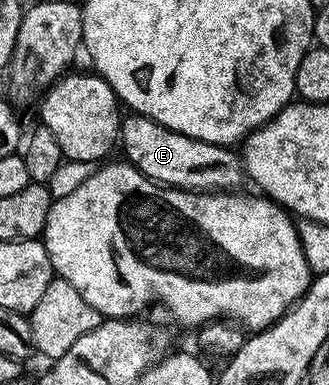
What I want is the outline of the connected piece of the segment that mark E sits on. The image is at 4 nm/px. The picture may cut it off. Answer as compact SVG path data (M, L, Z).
M141 117L139 124L121 125L121 147L124 146L125 159L137 170L143 172L149 178L149 181L169 182L170 185L176 186L172 188L216 188L208 186L216 186L223 178L228 178L235 172L236 166L238 170L238 162L228 155L229 151L223 146L215 146L213 142L202 142L185 134L178 133L177 130L171 130L165 126L159 125L150 118Z

